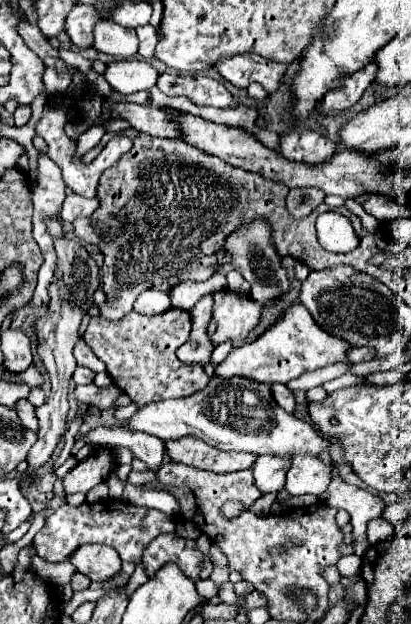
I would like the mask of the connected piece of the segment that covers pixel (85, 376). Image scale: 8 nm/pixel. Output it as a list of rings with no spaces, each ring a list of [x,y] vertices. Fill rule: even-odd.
[[[76,368],[72,380],[74,380],[76,384],[92,384],[94,376],[96,376],[96,374],[94,374],[90,368]]]

